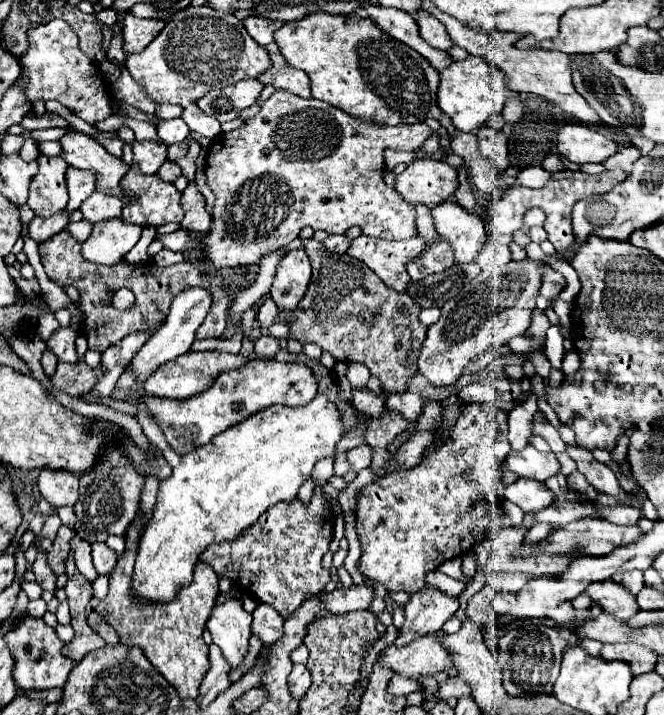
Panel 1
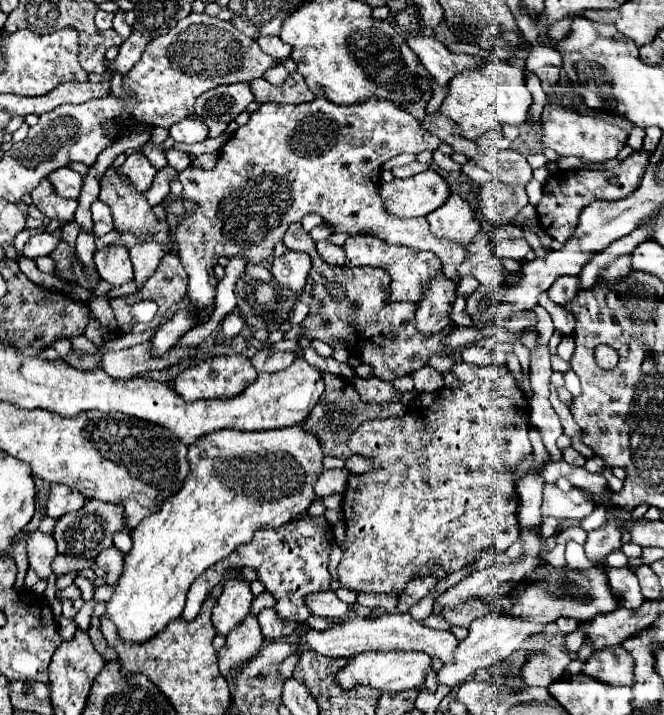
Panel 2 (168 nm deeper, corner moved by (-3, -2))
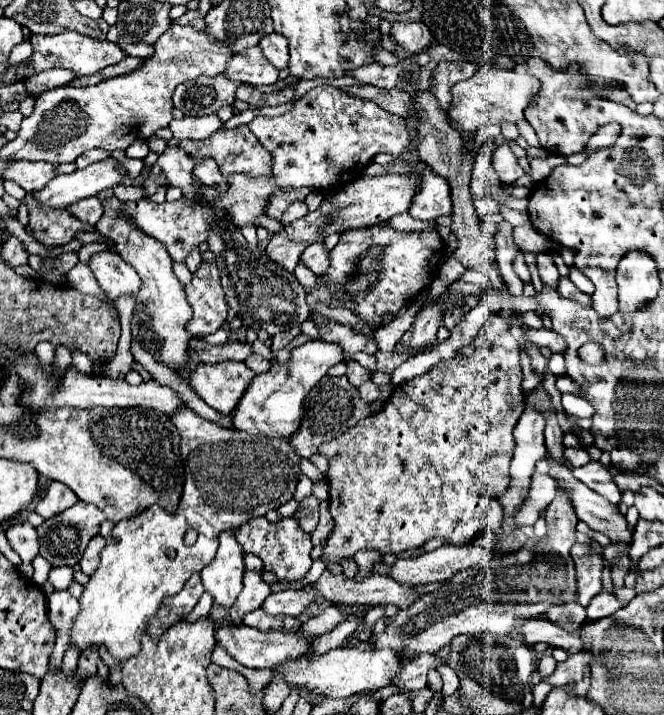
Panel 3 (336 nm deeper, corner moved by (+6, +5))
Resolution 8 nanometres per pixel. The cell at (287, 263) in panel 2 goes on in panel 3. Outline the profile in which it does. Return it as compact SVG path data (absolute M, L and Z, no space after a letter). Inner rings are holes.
M386 174L386 176L360 176L348 186L340 188L338 194L326 194L320 208L314 212L308 212L304 218L292 222L288 228L284 228L282 234L274 234L264 252L266 256L280 264L284 270L294 272L296 262L300 260L300 254L308 242L323 241L330 232L344 232L352 228L368 228L380 222L386 222L388 218L402 214L410 208L416 192L418 192L420 178L416 174Z

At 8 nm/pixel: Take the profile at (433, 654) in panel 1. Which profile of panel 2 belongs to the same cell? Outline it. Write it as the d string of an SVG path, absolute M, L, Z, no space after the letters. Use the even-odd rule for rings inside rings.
M385 651L385 653L361 653L353 657L343 669L337 671L337 685L345 691L357 685L369 685L379 691L399 693L407 689L415 689L423 683L427 671L431 669L431 657L415 651Z

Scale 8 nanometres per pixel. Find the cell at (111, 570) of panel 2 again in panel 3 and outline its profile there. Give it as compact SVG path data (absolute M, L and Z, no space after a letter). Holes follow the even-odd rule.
M100 534L96 538L92 538L92 542L88 544L86 552L80 558L80 568L82 568L84 574L90 576L90 574L94 574L98 570L98 566L100 566L100 552L102 552L104 546L106 546L106 540Z

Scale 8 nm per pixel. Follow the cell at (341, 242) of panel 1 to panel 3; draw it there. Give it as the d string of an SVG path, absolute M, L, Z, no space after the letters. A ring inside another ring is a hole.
M312 242L302 252L300 260L314 272L314 274L326 274L330 262L328 262L328 250L324 242Z

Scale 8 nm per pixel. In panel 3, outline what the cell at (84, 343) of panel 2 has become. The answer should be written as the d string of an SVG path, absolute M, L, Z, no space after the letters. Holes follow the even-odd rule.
M74 350L72 352L71 364L82 374L90 374L93 371L93 363L90 360L90 356L86 352L82 352L82 350Z

